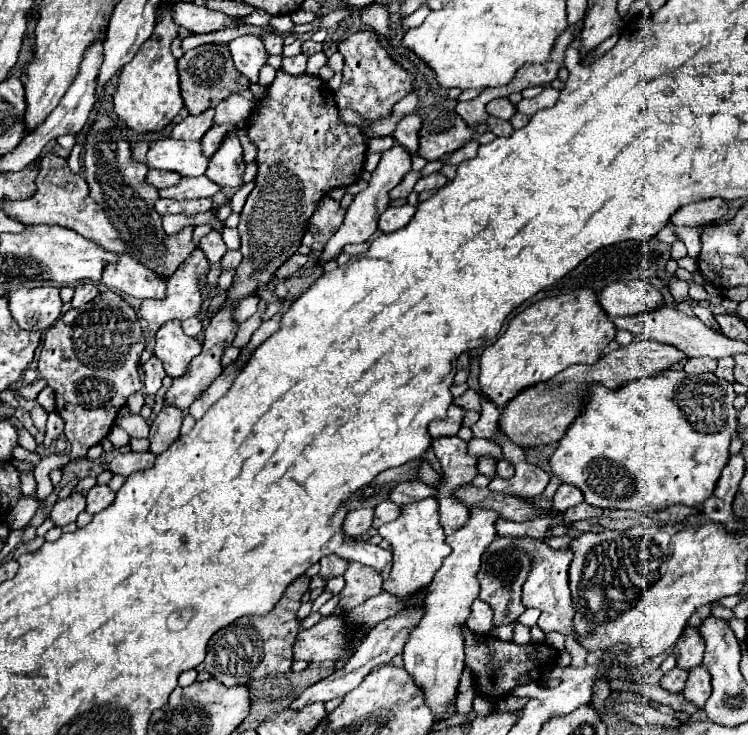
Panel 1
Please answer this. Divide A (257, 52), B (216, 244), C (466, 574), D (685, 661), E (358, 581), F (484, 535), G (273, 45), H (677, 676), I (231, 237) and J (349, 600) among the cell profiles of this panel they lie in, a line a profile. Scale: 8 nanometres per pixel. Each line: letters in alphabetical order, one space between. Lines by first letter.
A
B
C F
D
E J
G
H
I

